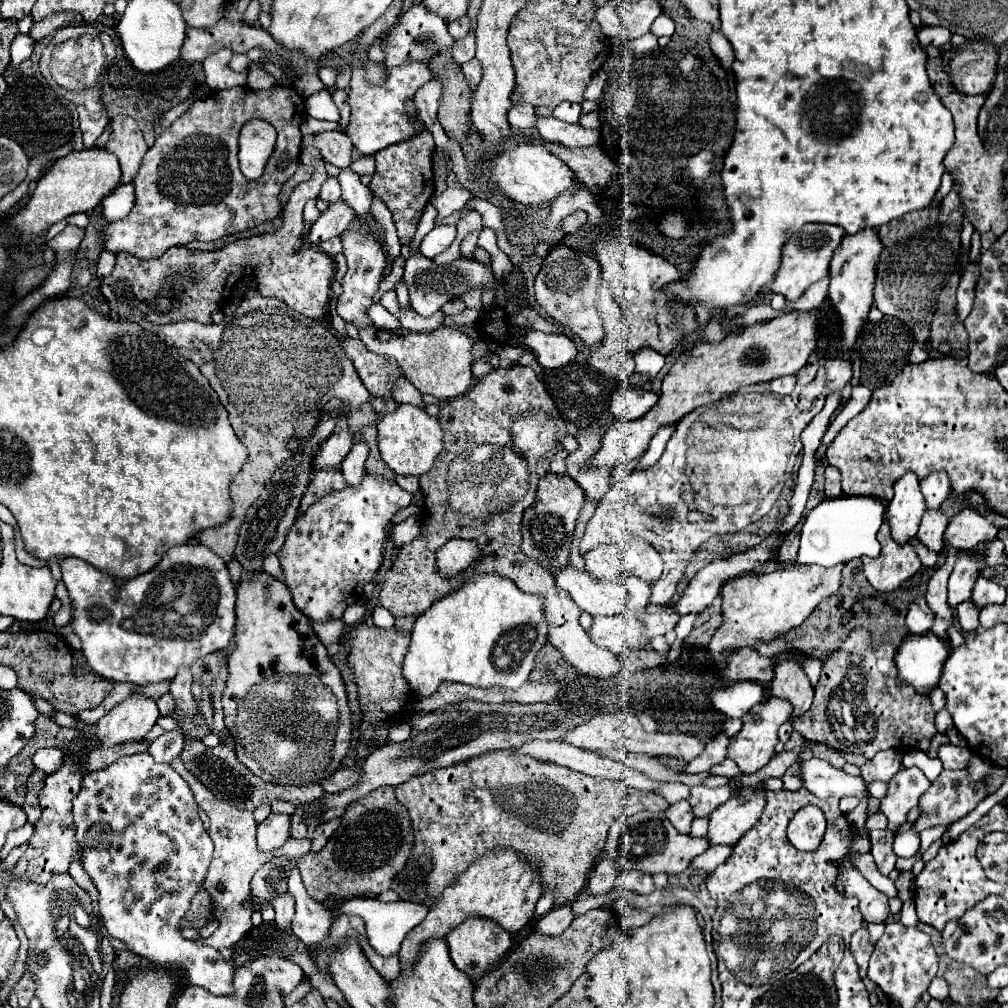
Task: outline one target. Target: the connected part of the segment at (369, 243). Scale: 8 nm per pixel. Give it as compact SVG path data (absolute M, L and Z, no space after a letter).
M364 226L362 232L348 232L346 230L340 236L340 240L342 240L342 246L344 246L342 254L346 256L348 270L346 270L344 280L342 280L342 294L338 298L336 310L346 322L352 322L356 328L370 328L374 324L366 316L366 308L372 304L372 296L378 290L378 284L380 284L380 280L384 278L384 272L386 272L388 256L386 256L384 244L380 240L380 234L374 234L368 226Z

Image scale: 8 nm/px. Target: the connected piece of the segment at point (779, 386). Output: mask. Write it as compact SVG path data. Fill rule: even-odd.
M790 374L790 376L780 376L780 378L774 378L772 382L770 382L770 388L772 388L772 392L776 392L776 394L792 394L792 390L794 390L794 384L796 384L796 376L794 374Z

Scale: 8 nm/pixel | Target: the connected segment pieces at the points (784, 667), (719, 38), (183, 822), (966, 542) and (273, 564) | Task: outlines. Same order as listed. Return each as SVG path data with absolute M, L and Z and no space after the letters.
M792 656L776 664L774 678L770 682L770 692L772 696L788 698L792 702L794 708L792 715L805 714L814 698L814 688L810 686L810 680L802 670L802 664Z
M712 28L710 48L712 48L714 56L720 60L722 68L724 68L724 70L730 70L730 66L732 66L732 62L734 62L734 52L732 52L732 46L728 44L728 38L724 38L722 30Z
M150 754L124 756L108 768L84 776L82 788L74 798L74 826L84 870L98 890L98 908L106 932L126 942L132 952L164 968L178 970L190 984L202 986L216 996L234 996L232 982L236 968L218 950L182 938L178 928L190 900L206 878L214 854L214 844L186 780L170 764L154 762Z
M966 506L962 508L956 516L952 516L946 532L944 532L944 540L948 542L946 544L946 550L956 550L956 548L974 548L978 542L988 542L988 540L994 540L998 534L998 528L988 522L974 506Z
M270 554L270 556L264 558L264 570L266 570L270 576L276 576L276 578L282 580L282 568L280 568L278 558L276 558L274 554Z

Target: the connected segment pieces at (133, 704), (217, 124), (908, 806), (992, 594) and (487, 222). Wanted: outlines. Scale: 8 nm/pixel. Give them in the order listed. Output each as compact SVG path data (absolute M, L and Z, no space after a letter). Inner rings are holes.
M134 692L96 722L100 746L110 748L130 740L144 740L146 732L156 724L158 716L160 712L156 700Z
M278 84L268 90L250 90L244 86L220 90L206 100L194 102L194 106L176 122L172 122L168 128L162 128L160 122L164 118L164 112L158 112L154 116L156 144L146 152L140 170L132 182L136 194L134 208L124 220L102 226L100 240L104 242L104 248L114 254L128 252L136 258L154 258L162 256L162 252L166 252L172 246L184 246L190 242L212 242L228 234L254 228L256 222L260 224L268 218L278 216L282 208L278 200L280 188L298 170L298 162L294 160L302 146L300 138L302 116L304 116L304 98L294 88ZM252 118L260 118L272 124L278 132L278 140L264 174L258 180L248 182L242 180L242 172L238 168L238 128L242 128L242 124Z
M916 766L902 768L890 782L888 792L882 798L880 812L888 818L888 830L896 830L906 822L906 814L918 804L918 796L930 786L924 772Z
M980 576L976 580L974 592L972 592L972 600L978 606L986 606L986 604L1002 604L1002 600L1006 598L1006 588L998 586L992 578L984 578Z
M474 198L470 204L474 206L474 210L478 210L482 214L484 226L490 226L490 228L496 226L498 240L504 240L504 226L502 226L502 212L500 212L500 208L496 208L494 204L490 204L486 200L480 200L480 198Z

